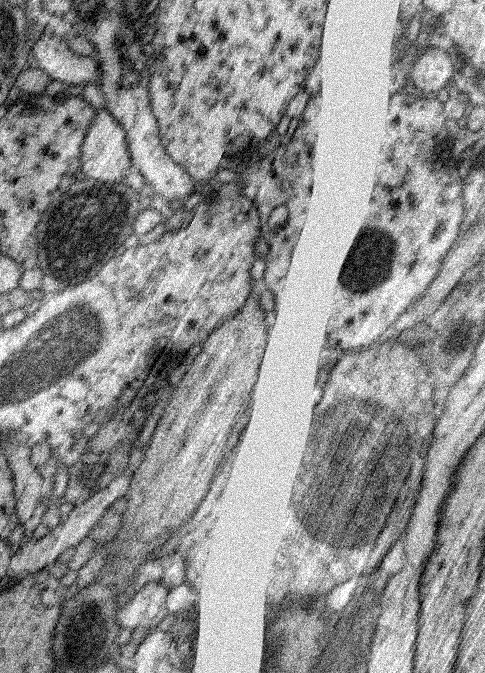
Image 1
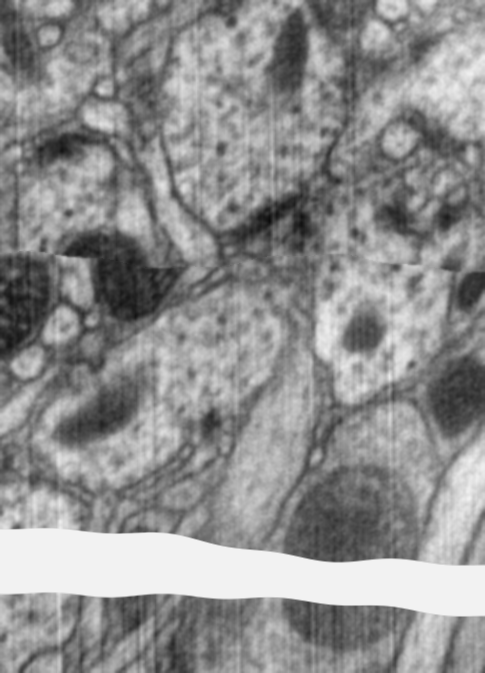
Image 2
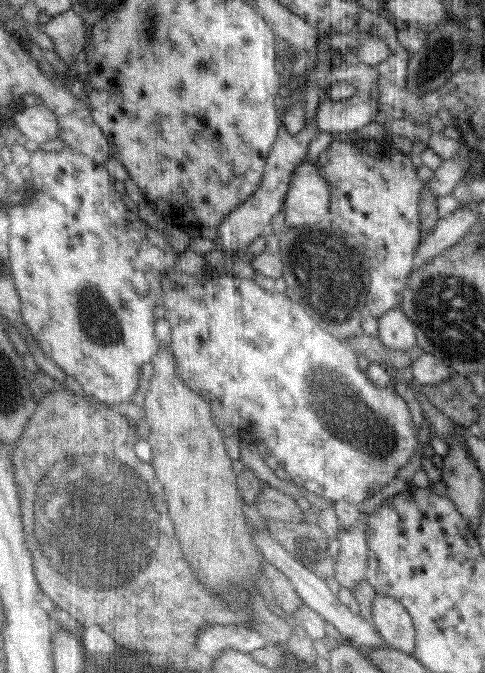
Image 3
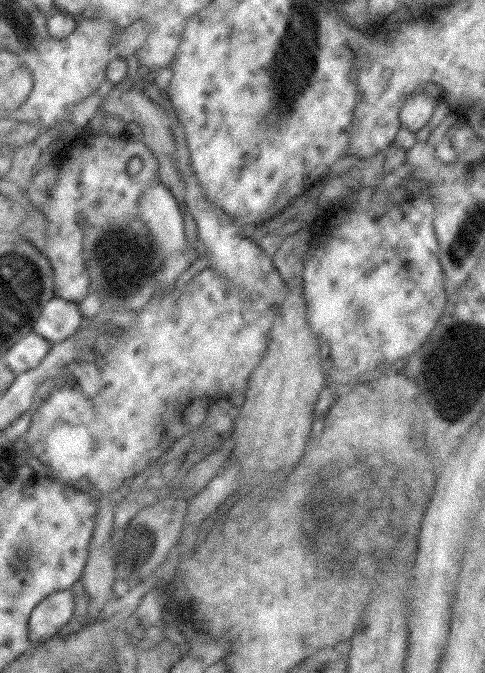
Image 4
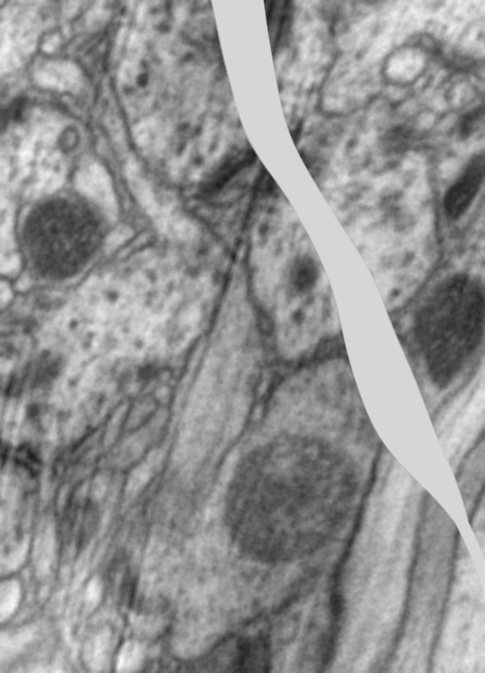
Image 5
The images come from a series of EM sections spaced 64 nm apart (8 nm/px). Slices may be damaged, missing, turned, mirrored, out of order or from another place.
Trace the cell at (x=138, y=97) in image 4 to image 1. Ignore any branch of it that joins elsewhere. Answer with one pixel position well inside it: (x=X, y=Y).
(x=53, y=58)

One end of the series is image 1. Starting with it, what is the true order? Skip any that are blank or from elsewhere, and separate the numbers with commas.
1, 3, 2, 5, 4

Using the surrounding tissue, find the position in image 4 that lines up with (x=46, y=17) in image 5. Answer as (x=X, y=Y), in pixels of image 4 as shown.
(x=113, y=46)

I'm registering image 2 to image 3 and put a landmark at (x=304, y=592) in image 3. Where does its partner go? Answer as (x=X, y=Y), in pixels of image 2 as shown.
(x=140, y=648)

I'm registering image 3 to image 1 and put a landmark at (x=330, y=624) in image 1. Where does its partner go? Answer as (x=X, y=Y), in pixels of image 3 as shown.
(x=104, y=666)

